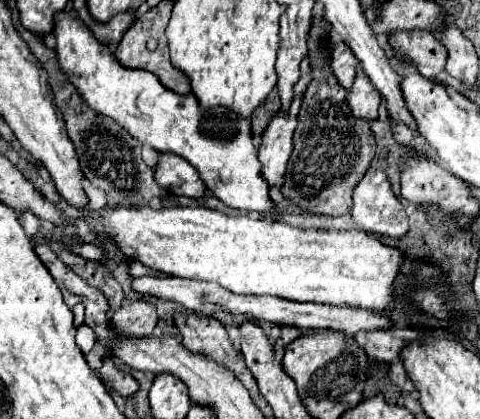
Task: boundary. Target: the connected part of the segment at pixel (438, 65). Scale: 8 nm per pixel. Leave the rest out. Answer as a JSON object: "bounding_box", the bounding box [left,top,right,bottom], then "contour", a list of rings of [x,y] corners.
{"bounding_box":[389,31,447,79],"contour":[[[397,31],[389,35],[389,43],[401,59],[411,59],[427,79],[435,79],[435,75],[445,69],[447,51],[431,31]]]}

